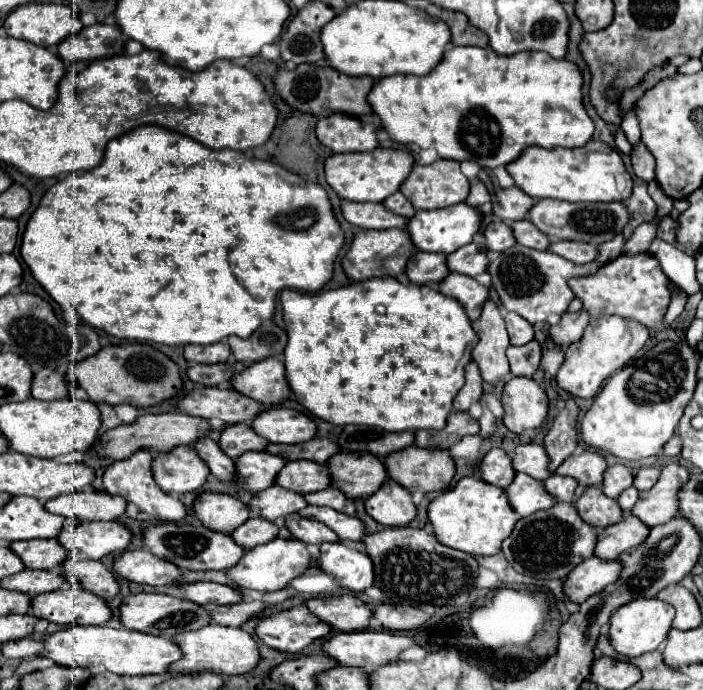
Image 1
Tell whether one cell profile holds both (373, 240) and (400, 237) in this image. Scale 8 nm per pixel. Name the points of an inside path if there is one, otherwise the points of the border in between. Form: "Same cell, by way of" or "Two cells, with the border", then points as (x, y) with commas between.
Same cell, by way of (386, 236)

